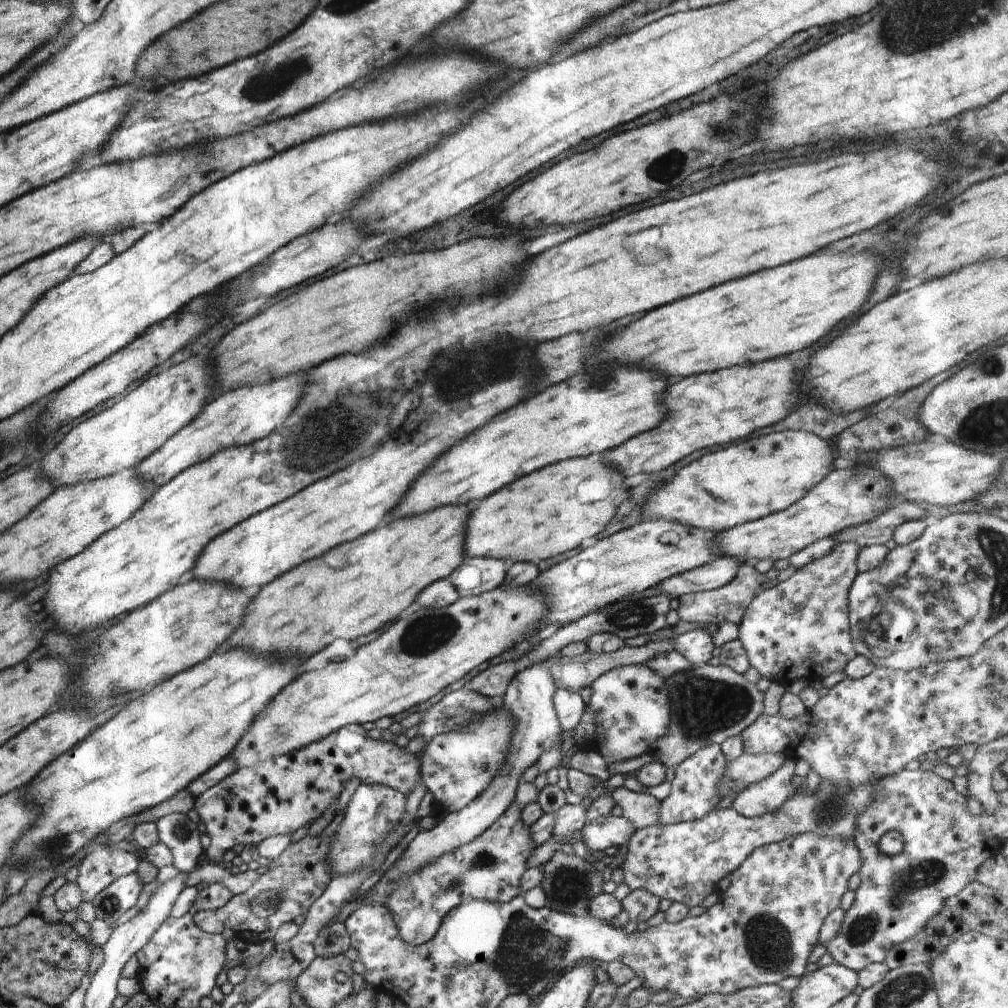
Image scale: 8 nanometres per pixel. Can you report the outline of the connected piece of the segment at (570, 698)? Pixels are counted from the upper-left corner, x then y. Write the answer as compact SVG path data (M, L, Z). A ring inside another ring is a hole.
M558 689L553 696L553 705L558 722L564 731L571 732L578 726L582 714L586 710L580 693L566 689Z

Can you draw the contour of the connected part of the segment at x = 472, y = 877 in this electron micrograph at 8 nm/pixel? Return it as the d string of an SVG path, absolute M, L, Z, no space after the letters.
M515 800L481 837L443 855L436 863L402 879L393 889L387 906L401 937L412 945L428 942L443 924L444 917L466 900L505 903L521 892L526 860L534 848L530 827L524 824Z

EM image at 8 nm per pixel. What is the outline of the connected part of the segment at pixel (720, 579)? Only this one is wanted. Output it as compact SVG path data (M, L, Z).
M718 556L716 560L707 562L694 570L663 580L660 586L671 599L679 599L682 595L700 591L711 591L727 585L737 575L741 564L741 561L733 557Z

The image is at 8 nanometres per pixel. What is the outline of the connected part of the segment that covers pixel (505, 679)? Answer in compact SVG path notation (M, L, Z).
M514 661L503 662L482 670L467 682L467 685L472 692L498 702L502 700L516 673L516 663Z

